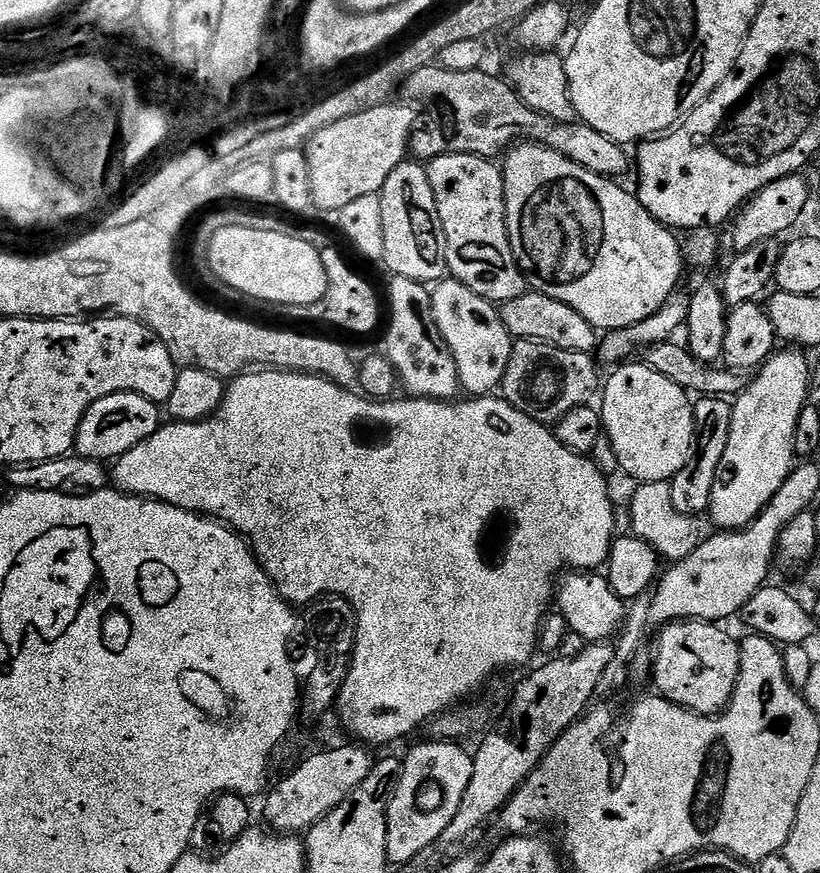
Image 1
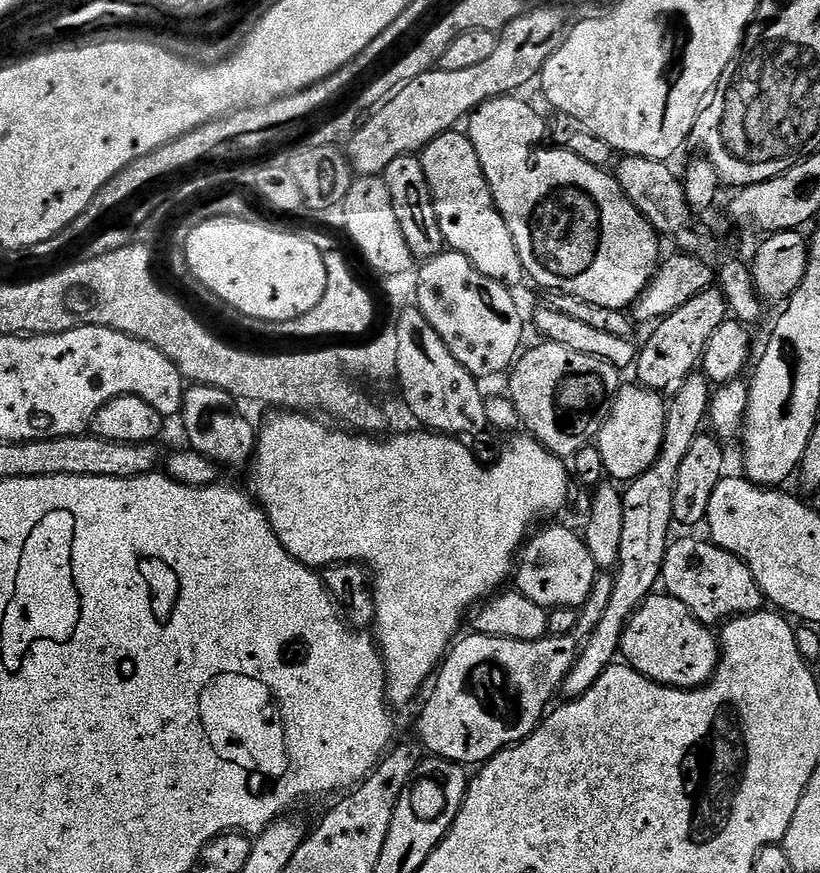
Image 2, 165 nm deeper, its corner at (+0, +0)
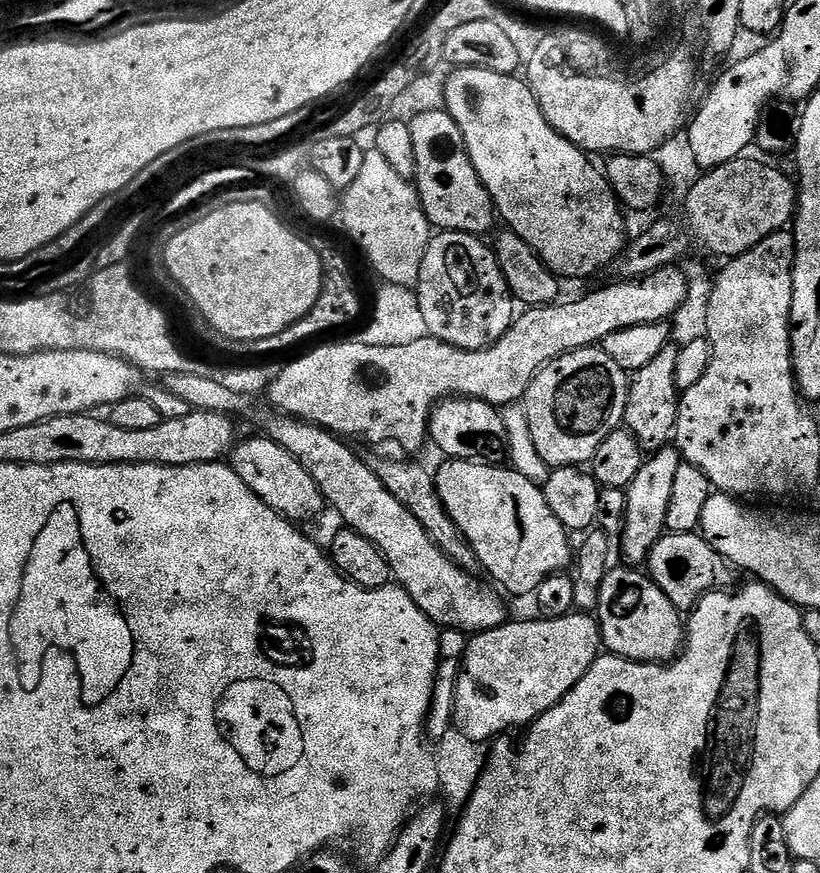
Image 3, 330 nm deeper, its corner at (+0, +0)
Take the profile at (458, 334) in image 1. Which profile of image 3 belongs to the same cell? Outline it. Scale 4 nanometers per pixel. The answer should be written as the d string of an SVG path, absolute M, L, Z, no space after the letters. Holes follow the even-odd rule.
M441 231L433 235L422 258L418 282L414 285L418 306L422 306L422 314L426 318L428 335L467 352L489 348L491 344L498 342L498 338L506 334L514 319L513 294L498 266L495 251L489 245L487 248L484 242L481 237L471 236L465 232Z

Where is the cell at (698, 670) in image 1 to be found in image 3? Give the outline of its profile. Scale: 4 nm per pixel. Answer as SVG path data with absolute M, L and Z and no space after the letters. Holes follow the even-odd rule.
M628 566L619 567L606 572L601 583L600 604L595 611L603 647L611 655L637 660L639 664L666 664L675 660L683 649L686 635L682 613L658 590L651 576Z

